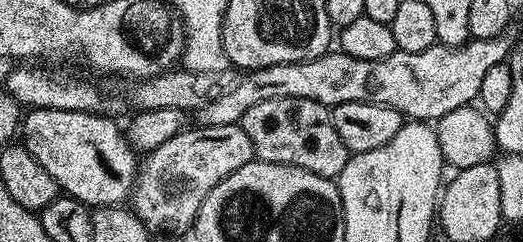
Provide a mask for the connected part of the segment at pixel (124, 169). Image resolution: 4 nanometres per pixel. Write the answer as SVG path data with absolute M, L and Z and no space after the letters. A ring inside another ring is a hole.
M32 109L20 122L20 141L26 150L56 179L63 194L78 198L85 205L101 207L103 205L121 206L134 190L134 178L138 176L140 157L126 141L123 126L114 122L115 118L100 113L81 113L80 111L56 111L55 109Z

